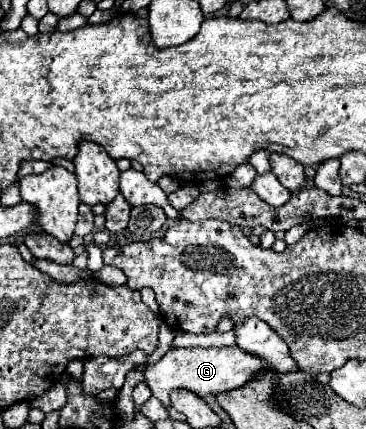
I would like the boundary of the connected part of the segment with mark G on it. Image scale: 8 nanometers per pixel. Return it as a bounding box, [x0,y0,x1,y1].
[145,345,271,407]

